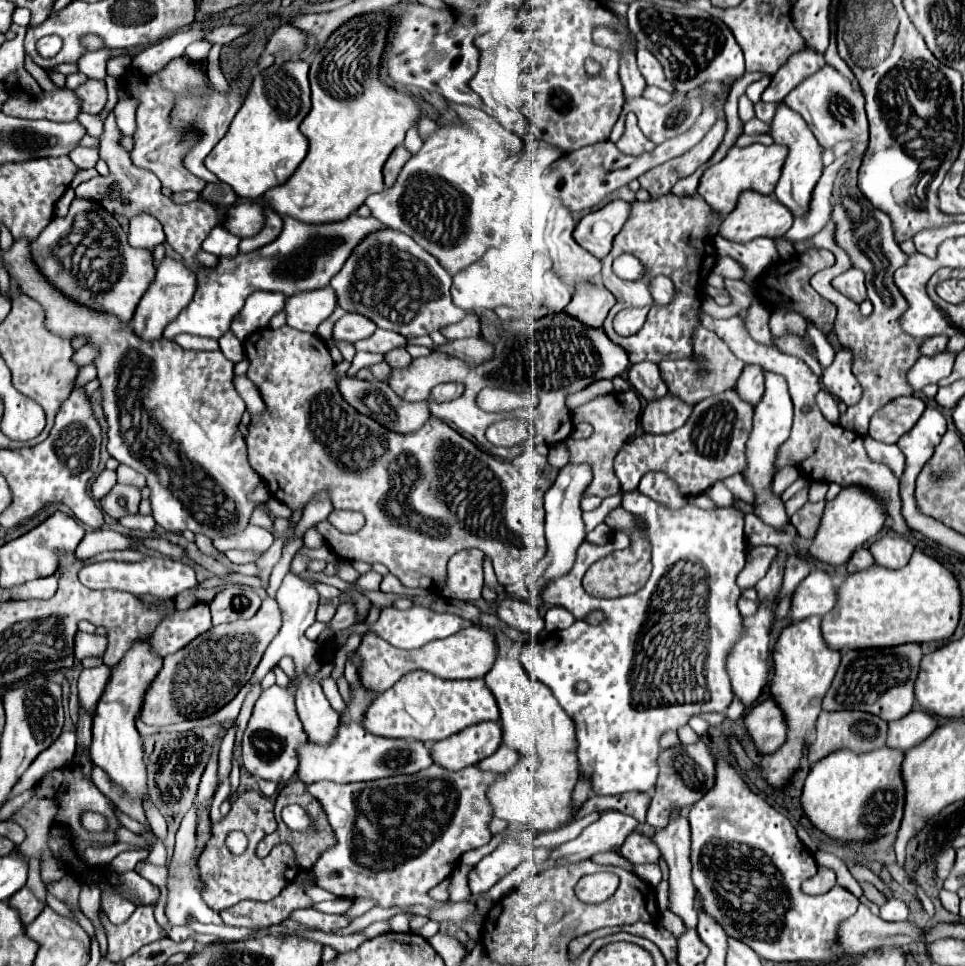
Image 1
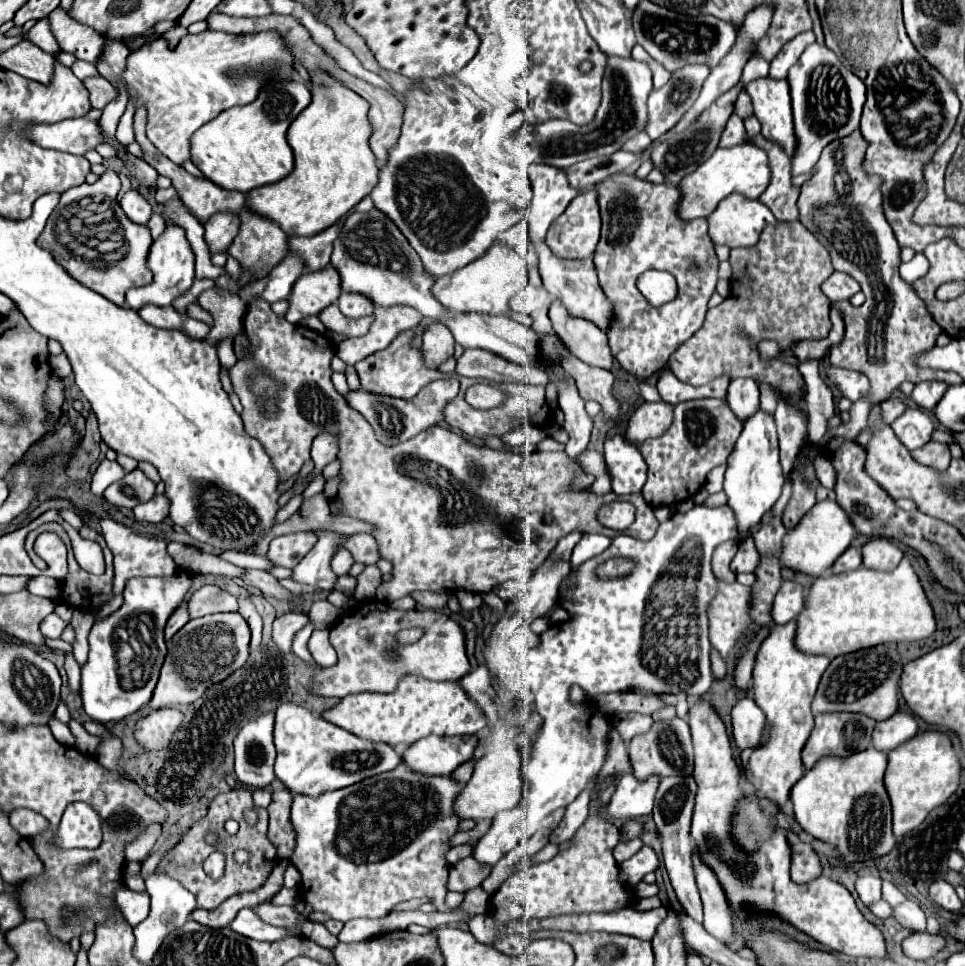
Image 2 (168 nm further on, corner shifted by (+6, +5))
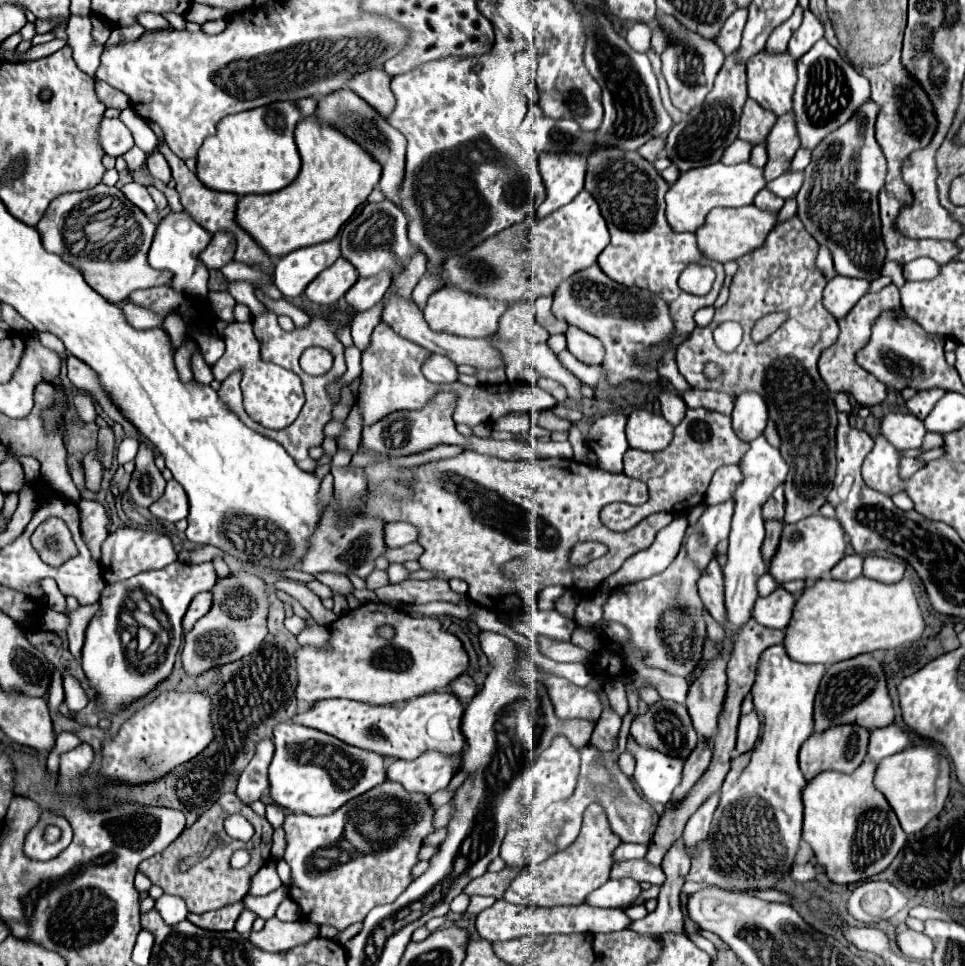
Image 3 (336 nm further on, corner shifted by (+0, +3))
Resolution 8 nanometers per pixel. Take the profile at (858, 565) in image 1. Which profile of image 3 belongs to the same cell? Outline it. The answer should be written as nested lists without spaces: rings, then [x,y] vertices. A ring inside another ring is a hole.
[[[849,554],[831,570],[831,576],[835,580],[855,580],[861,576],[861,572],[863,572],[863,556]]]

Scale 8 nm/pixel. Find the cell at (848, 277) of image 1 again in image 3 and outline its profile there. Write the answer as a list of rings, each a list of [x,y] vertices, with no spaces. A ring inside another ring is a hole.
[[[835,276],[823,290],[823,306],[835,316],[843,318],[867,292],[869,280]]]

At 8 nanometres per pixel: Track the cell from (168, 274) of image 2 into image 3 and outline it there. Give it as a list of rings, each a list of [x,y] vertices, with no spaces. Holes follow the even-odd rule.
[[[171,212],[169,216],[165,216],[159,224],[157,224],[157,232],[149,250],[149,266],[157,268],[157,270],[169,270],[173,274],[171,278],[171,288],[183,296],[189,298],[207,298],[209,288],[207,288],[207,280],[209,280],[209,272],[203,266],[199,254],[207,248],[211,240],[211,234],[201,228],[187,212]]]

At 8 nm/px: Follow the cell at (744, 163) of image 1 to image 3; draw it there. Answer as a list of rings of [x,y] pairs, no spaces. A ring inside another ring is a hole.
[[[715,162],[709,166],[693,168],[689,172],[683,172],[679,180],[669,188],[665,200],[667,200],[667,220],[675,232],[695,232],[699,226],[703,226],[705,216],[717,208],[737,208],[753,204],[753,198],[759,190],[767,186],[767,180],[763,176],[763,168],[753,166],[751,162],[741,164],[723,164]]]

